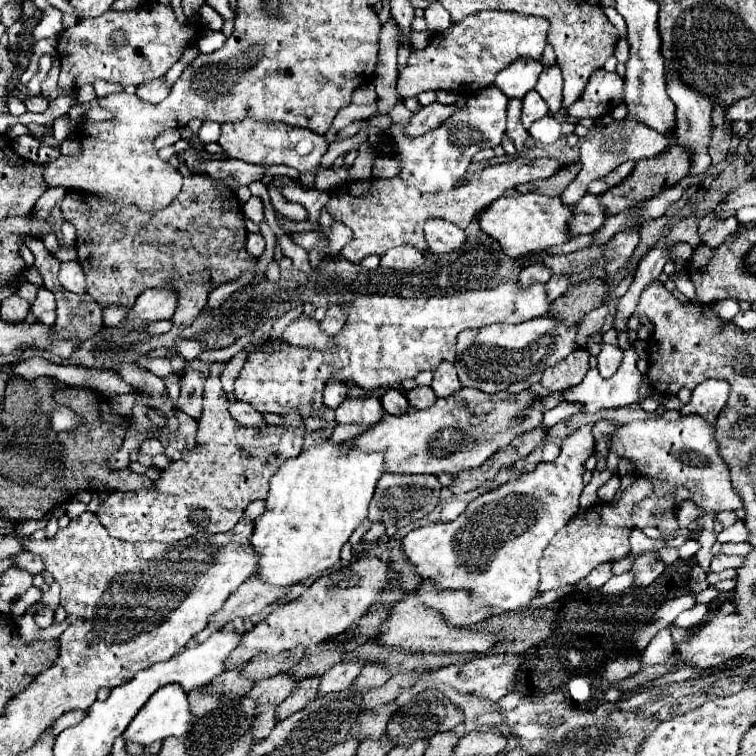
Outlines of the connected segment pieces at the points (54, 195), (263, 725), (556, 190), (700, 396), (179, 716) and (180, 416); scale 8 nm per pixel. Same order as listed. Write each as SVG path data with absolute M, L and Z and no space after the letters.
M48 187L46 189L46 193L36 201L36 205L34 205L34 217L36 219L48 219L48 215L50 215L50 211L52 211L52 207L56 205L56 201L58 199L62 199L66 195L66 189L62 189L62 187Z
M260 705L256 709L256 717L254 717L252 729L250 729L250 735L252 735L254 743L266 739L270 735L270 731L274 729L274 725L276 725L274 713L276 713L276 707L272 707L272 705Z
M564 165L562 171L558 171L558 175L552 175L550 179L540 179L534 183L518 185L516 191L518 193L538 193L538 195L548 195L548 197L558 197L574 181L576 171L578 171L576 165Z
M706 379L706 381L702 381L700 385L694 387L690 403L684 405L680 409L680 413L682 415L700 415L710 425L714 425L716 417L720 415L720 411L726 405L728 393L730 393L730 385L726 385L726 381Z
M168 685L168 687L160 687L150 699L148 703L142 707L142 711L132 719L132 723L128 725L128 729L124 731L124 739L130 743L138 743L138 745L152 745L154 741L164 741L168 737L180 737L186 733L188 723L192 719L190 713L190 705L188 705L188 695L182 691L182 687L178 685Z
M174 409L174 416L177 418L179 426L174 433L158 437L165 447L165 455L172 461L179 460L186 449L196 447L196 420L186 415L178 409Z

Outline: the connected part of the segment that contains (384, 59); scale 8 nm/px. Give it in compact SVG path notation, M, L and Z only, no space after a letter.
M388 21L382 31L380 31L380 51L378 51L378 65L374 71L374 87L378 93L378 109L370 117L382 117L388 115L390 107L394 103L400 103L400 95L396 91L396 81L398 81L398 69L396 69L396 51L398 51L398 27Z

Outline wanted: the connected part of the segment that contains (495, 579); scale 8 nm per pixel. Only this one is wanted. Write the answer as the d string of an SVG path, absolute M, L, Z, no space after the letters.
M584 425L562 443L562 451L556 461L540 463L534 471L520 475L520 479L508 481L498 489L492 489L476 497L458 519L448 523L426 523L418 529L412 529L402 539L404 559L414 567L414 573L420 579L428 579L436 589L462 589L470 593L472 599L492 609L492 615L502 615L526 607L538 595L538 561L542 559L544 549L552 537L578 513L578 497L584 489L582 473L584 461L594 451L592 425Z

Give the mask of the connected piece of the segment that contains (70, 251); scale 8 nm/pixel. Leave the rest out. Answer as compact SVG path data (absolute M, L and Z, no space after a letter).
M60 246L59 249L53 254L61 262L77 260L77 250L75 246L65 247Z

